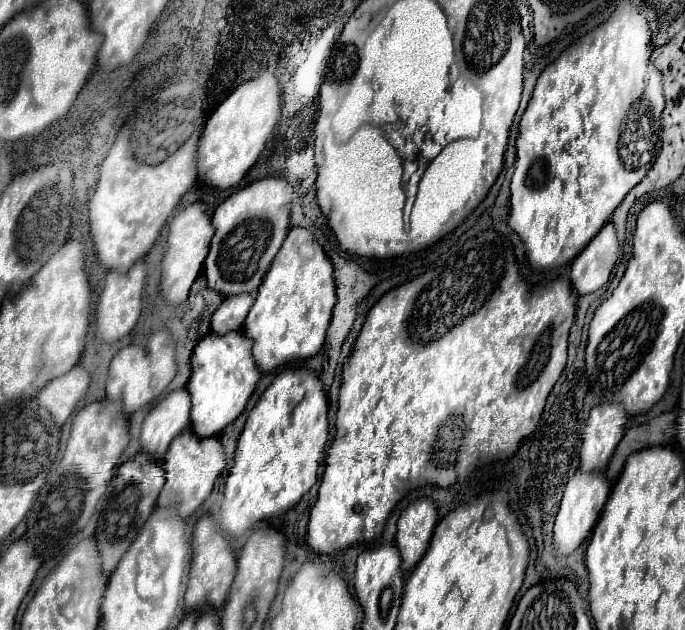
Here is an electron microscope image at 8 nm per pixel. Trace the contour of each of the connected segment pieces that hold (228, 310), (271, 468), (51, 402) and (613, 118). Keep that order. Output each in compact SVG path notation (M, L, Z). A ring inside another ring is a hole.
M238 294L238 296L224 298L218 310L212 314L212 320L210 320L212 332L222 336L228 332L242 330L242 322L246 320L246 314L252 304L254 304L252 294Z
M284 370L274 382L264 390L258 404L250 410L244 430L238 438L238 448L234 456L234 466L226 478L220 524L232 536L242 536L252 524L280 516L300 502L300 498L314 486L318 478L320 460L324 458L324 448L328 442L328 398L324 394L322 382L314 372L308 370Z
M74 366L68 374L48 382L46 388L36 396L36 402L52 414L56 426L62 426L74 412L76 404L84 398L88 384L88 370L84 370L82 366Z
M622 4L618 6L618 10L598 28L594 28L592 32L588 32L586 36L582 36L580 40L576 40L570 48L566 48L558 60L554 60L552 64L548 64L544 68L544 72L540 74L532 100L520 120L520 132L518 132L518 140L516 140L516 148L518 148L518 160L516 160L516 170L510 182L510 216L508 216L508 226L520 236L520 240L524 242L524 250L528 254L528 262L532 268L536 270L548 270L548 268L556 268L556 266L564 266L568 262L572 262L582 250L584 246L590 242L590 238L594 238L594 234L598 234L598 230L610 220L612 212L616 210L616 206L624 200L624 196L630 192L630 188L634 188L650 170L654 158L660 152L660 130L662 130L662 110L664 110L664 94L662 94L662 74L660 70L654 66L652 62L652 44L650 44L650 32L646 26L646 16L642 12L636 10L634 4Z

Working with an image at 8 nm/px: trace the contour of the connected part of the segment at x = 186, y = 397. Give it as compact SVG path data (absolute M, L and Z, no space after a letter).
M180 388L162 398L144 418L140 446L150 458L164 458L170 442L190 422L190 394Z

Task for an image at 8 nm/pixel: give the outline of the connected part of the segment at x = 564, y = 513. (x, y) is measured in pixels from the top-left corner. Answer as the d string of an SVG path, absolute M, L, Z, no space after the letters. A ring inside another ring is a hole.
M576 470L574 476L570 476L566 490L564 490L560 510L556 514L556 522L554 522L554 552L556 552L556 556L572 554L590 536L590 532L592 532L594 524L598 522L600 512L608 500L608 494L610 494L610 484L602 472L582 474L580 470Z

